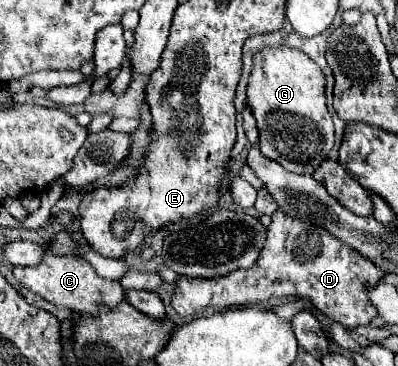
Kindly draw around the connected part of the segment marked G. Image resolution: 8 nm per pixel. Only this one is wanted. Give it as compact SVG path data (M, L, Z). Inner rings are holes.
M265 46L253 60L253 72L247 86L247 102L253 108L253 116L257 120L261 152L267 158L279 162L283 168L295 174L313 174L321 166L321 162L327 160L335 144L335 130L331 114L327 110L325 76L321 68L301 50L289 46Z

